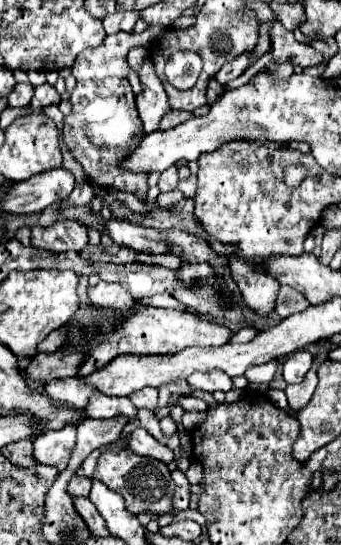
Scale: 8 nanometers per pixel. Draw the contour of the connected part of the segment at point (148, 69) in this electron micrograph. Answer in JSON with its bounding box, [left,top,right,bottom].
[135,55,169,133]

